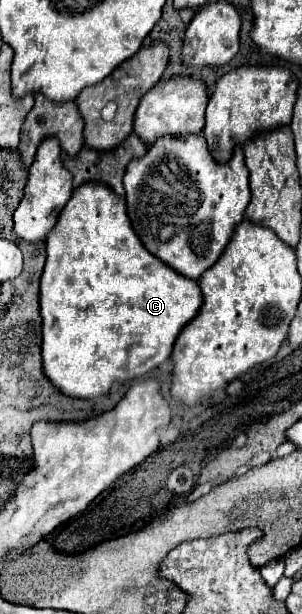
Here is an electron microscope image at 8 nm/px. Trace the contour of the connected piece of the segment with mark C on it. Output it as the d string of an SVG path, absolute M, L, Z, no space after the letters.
M88 182L88 184L80 184L74 192L70 202L64 206L64 210L58 216L58 222L54 224L54 228L48 232L46 238L46 266L44 266L44 274L42 274L42 282L40 282L40 308L42 308L42 358L44 358L44 368L46 368L46 376L50 376L52 384L58 386L58 390L62 394L68 396L76 396L76 398L98 398L100 394L106 394L112 386L112 382L120 380L132 380L132 378L140 378L146 372L150 372L152 368L156 368L160 362L168 360L174 348L174 342L180 334L180 330L198 314L200 306L202 306L202 290L198 280L186 278L182 274L178 274L174 268L166 266L162 260L156 260L154 254L150 254L142 240L138 238L138 234L132 228L132 222L126 214L126 200L124 196L118 196L112 188L108 188L106 184L98 184L98 182Z

